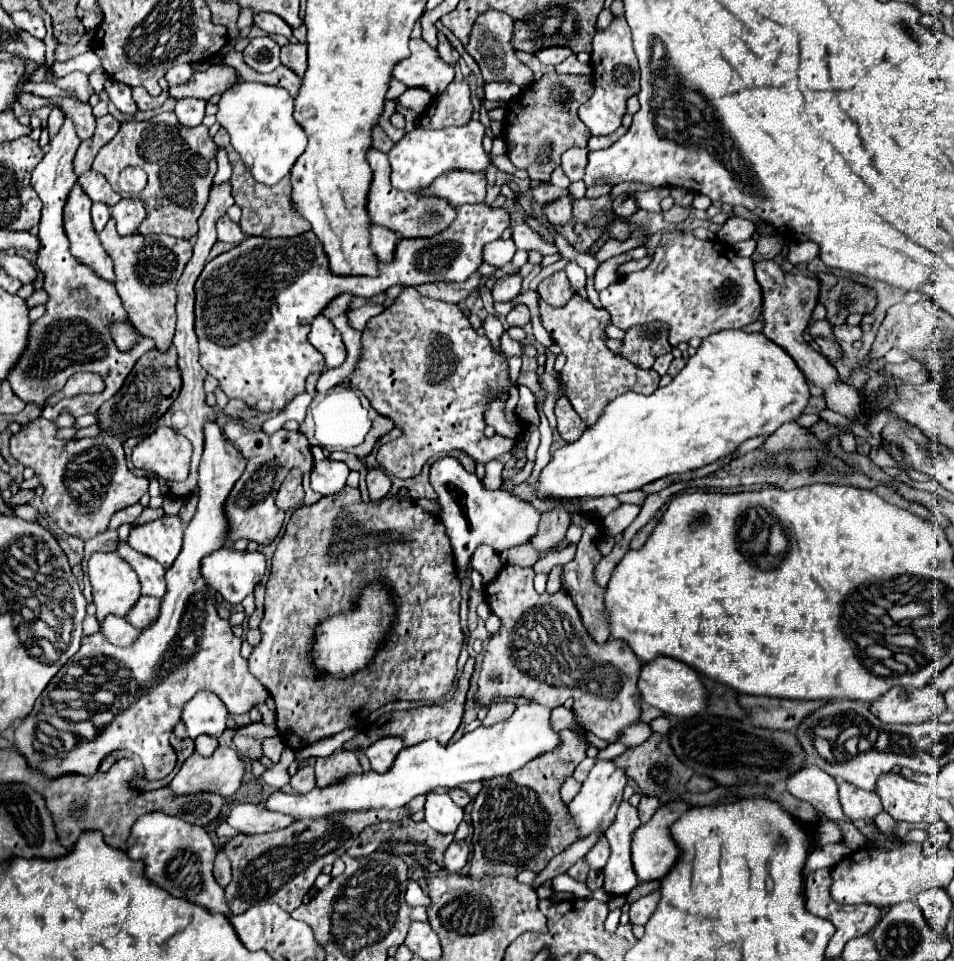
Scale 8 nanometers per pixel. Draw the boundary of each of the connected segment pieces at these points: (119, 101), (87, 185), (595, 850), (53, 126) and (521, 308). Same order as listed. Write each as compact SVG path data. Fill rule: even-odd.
M108 78L106 84L104 84L104 90L108 92L112 104L120 112L124 112L124 114L136 114L138 112L138 106L136 106L136 102L132 98L132 88L128 88L126 84L120 84L120 82Z
M90 170L84 176L78 178L80 186L84 188L84 192L92 198L92 202L104 202L108 206L114 206L120 202L120 194L112 190L112 186L108 184L108 180L104 176L100 176L98 172Z
M598 838L598 842L592 846L592 850L588 850L588 854L584 856L584 862L592 868L592 870L602 870L606 860L610 854L610 846L606 838Z
M52 108L50 116L48 116L48 132L50 132L50 140L58 134L58 130L64 124L64 114L60 112L60 108Z
M518 304L508 312L506 318L508 318L510 326L520 326L522 328L522 326L526 326L530 322L530 312L528 312L528 308L524 304Z

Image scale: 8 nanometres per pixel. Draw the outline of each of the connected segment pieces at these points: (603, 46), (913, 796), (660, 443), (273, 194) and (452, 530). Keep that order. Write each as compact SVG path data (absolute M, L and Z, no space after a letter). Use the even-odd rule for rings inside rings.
M614 18L606 30L596 30L592 40L592 66L594 66L594 94L578 110L580 120L594 136L612 134L626 112L626 100L640 90L640 68L632 50L632 34L624 18Z
M884 772L878 776L876 780L876 794L882 800L884 812L888 812L894 820L898 822L922 822L926 818L928 812L928 790L912 780L906 780L904 776L896 774L896 772Z
M720 330L716 334L710 334L708 338L702 340L702 344L698 346L696 354L690 356L686 360L686 366L678 372L678 376L664 388L658 388L654 394L644 396L644 394L634 394L634 392L626 392L622 396L618 396L614 402L610 402L600 420L596 422L596 426L588 428L576 442L566 444L564 448L556 450L548 462L548 466L542 470L540 480L538 480L538 494L540 496L550 496L550 498L596 498L596 496L616 496L620 492L630 492L630 490L640 490L644 484L654 482L658 478L670 476L670 474L680 474L680 472L688 472L688 470L696 470L702 468L710 462L716 462L724 456L728 456L730 452L736 450L738 444L742 444L748 438L756 438L756 436L770 436L772 432L776 432L782 424L786 422L796 422L798 416L802 414L802 410L806 408L810 398L810 388L808 388L808 380L802 374L802 370L796 366L796 362L792 360L792 356L780 348L778 344L774 344L768 336L764 336L762 332L754 332L754 334L746 334L742 330Z
M220 128L213 137L213 141L218 148L223 148L230 158L232 164L232 178L230 178L230 186L232 186L232 196L236 200L236 204L242 208L242 218L240 218L240 228L248 234L248 236L264 236L264 238L280 238L280 236L296 236L296 234L304 234L306 230L310 230L308 220L304 220L298 210L292 204L292 186L290 186L290 176L286 176L284 180L280 180L274 186L264 186L260 182L256 182L252 178L252 174L248 172L248 168L244 166L244 162L240 160L240 156L236 154L236 150L232 148L230 137L224 128Z
M450 456L440 458L430 466L430 484L438 494L438 502L442 506L440 520L444 522L446 532L452 540L460 580L464 580L468 560L480 544L488 544L496 552L502 552L506 548L528 542L536 534L540 512L530 502L520 500L500 488L488 490L476 474L466 472L464 466Z

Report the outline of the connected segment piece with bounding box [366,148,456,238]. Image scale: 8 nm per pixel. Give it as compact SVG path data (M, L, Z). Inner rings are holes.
M370 148L366 154L366 160L374 172L372 182L370 182L370 190L368 190L368 204L366 204L368 216L374 224L390 228L400 238L434 236L436 232L442 232L444 228L448 228L448 224L452 224L456 210L450 204L444 204L444 200L420 200L416 196L416 190L396 192L390 186L390 164L388 164L388 156L384 152Z

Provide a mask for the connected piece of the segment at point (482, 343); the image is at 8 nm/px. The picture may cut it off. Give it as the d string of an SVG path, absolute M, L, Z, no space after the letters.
M406 286L406 288L402 290L402 294L394 300L392 306L388 306L382 314L378 314L378 316L374 316L374 318L368 320L368 324L366 324L366 328L364 328L364 332L362 332L362 358L360 358L356 370L354 370L352 376L350 376L350 386L352 386L352 388L358 388L358 390L370 400L370 406L372 406L378 414L388 416L388 418L394 422L394 426L402 430L402 436L400 436L400 438L396 438L396 440L392 440L392 442L388 442L388 444L384 444L384 446L378 448L376 460L380 462L380 466L384 468L384 472L396 474L396 476L400 476L400 478L410 478L410 474L420 474L424 462L426 462L430 456L438 454L440 450L462 450L462 452L470 454L470 456L476 460L476 464L486 464L486 462L488 462L488 458L486 458L486 444L492 442L492 440L488 440L488 438L484 436L484 426L486 426L486 424L484 424L484 418L482 418L482 414L484 414L484 400L488 400L490 390L492 390L494 394L500 392L500 390L506 392L506 390L512 386L512 382L508 380L506 356L504 356L502 352L494 352L492 346L490 346L490 340L484 338L484 336L478 336L478 334L472 330L468 318L460 312L460 308L458 308L456 304L448 304L448 302L424 298L424 296L418 294L416 288Z

